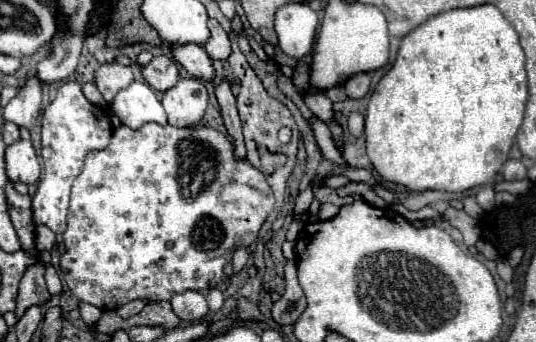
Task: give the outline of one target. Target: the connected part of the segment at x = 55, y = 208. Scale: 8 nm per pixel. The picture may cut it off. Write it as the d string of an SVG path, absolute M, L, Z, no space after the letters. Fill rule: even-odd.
M69 80L59 86L55 100L45 108L41 118L41 154L43 154L43 178L37 186L35 196L31 198L33 224L45 224L55 230L55 234L63 234L67 228L67 210L71 198L71 184L83 170L83 160L89 152L105 150L111 142L113 124L111 116L105 114L99 106L91 104L83 92L81 84Z

